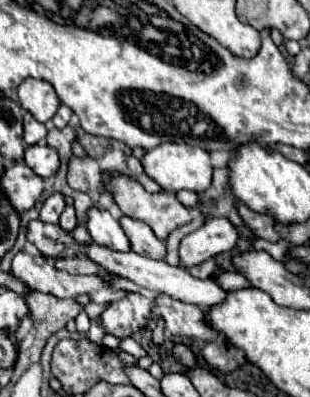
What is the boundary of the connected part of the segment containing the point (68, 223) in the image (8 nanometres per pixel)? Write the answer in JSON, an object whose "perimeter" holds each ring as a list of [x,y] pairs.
{"perimeter":[[[68,206],[64,210],[64,214],[60,216],[60,226],[66,230],[66,232],[72,232],[76,228],[76,214],[74,214],[74,208]]]}

